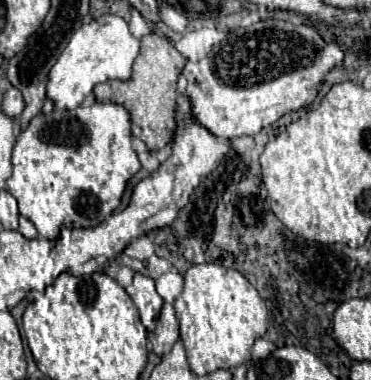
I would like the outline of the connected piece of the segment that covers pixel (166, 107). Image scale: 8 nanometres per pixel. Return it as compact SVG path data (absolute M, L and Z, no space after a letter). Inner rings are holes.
M150 33L150 35L144 35L140 39L140 55L134 61L132 77L128 81L112 80L97 84L93 93L98 101L114 101L114 103L124 105L130 111L130 117L132 117L132 135L142 139L150 151L160 151L162 147L166 147L170 143L174 129L176 129L176 119L174 119L176 117L176 97L178 97L176 81L178 81L184 65L186 65L186 59L174 49L174 45L166 37L158 37L156 33Z

